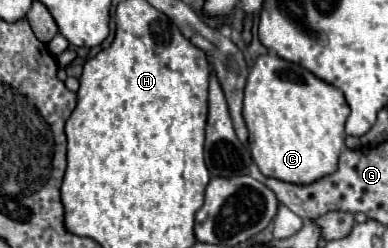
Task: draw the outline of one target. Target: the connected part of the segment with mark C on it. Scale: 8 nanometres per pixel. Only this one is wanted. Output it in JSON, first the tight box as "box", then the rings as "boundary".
{"box":[243,54,349,186],"boundary":[[[277,54],[259,56],[249,72],[243,100],[243,118],[249,130],[249,150],[259,172],[269,178],[277,178],[289,184],[307,186],[315,180],[329,176],[337,168],[341,150],[345,148],[345,120],[349,108],[345,96],[331,84],[319,80],[305,68],[279,58]]]}

